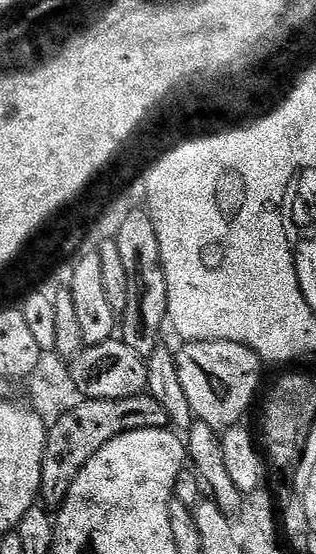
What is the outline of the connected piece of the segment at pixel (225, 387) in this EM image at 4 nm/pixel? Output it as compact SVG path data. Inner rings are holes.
M192 340L182 345L180 352L174 353L177 378L181 390L191 407L191 415L195 420L203 420L214 430L226 430L238 425L246 414L247 407L254 405L255 391L259 388L259 355L237 342L221 342L220 340Z

